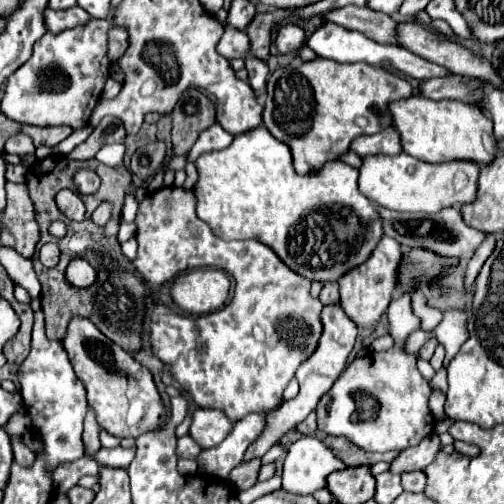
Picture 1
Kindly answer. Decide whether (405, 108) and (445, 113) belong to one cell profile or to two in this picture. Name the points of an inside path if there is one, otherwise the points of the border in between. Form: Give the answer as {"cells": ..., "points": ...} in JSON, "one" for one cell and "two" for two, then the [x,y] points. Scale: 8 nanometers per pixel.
{"cells":"one","points":[[425,105]]}

